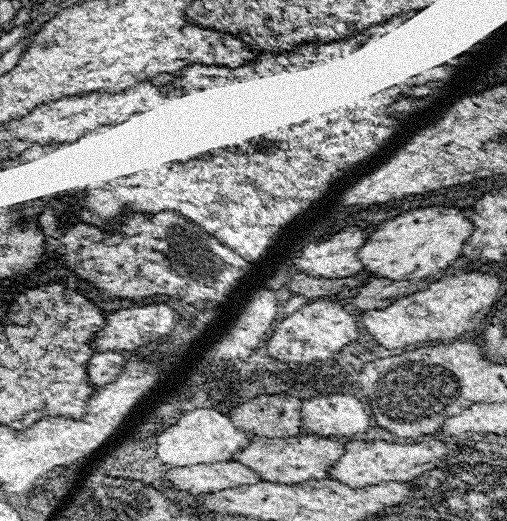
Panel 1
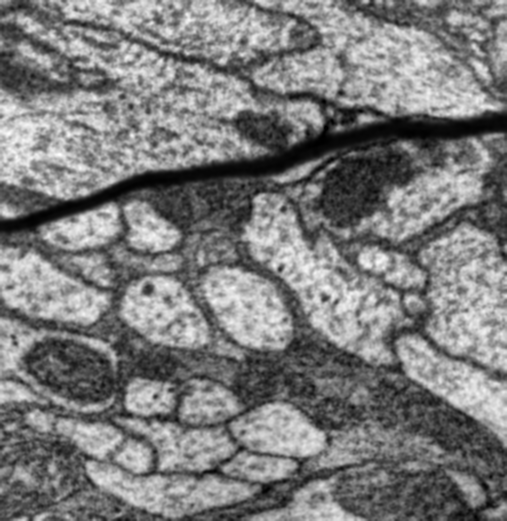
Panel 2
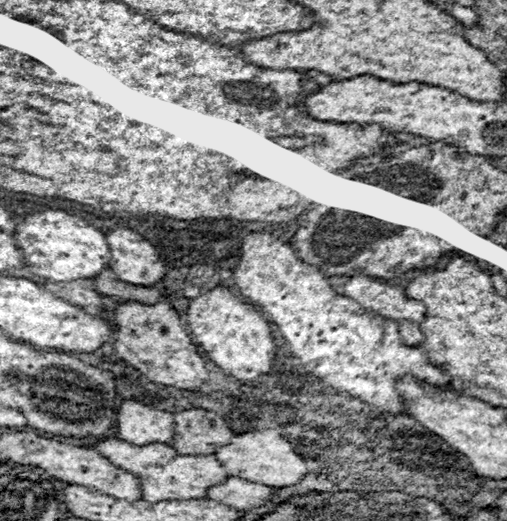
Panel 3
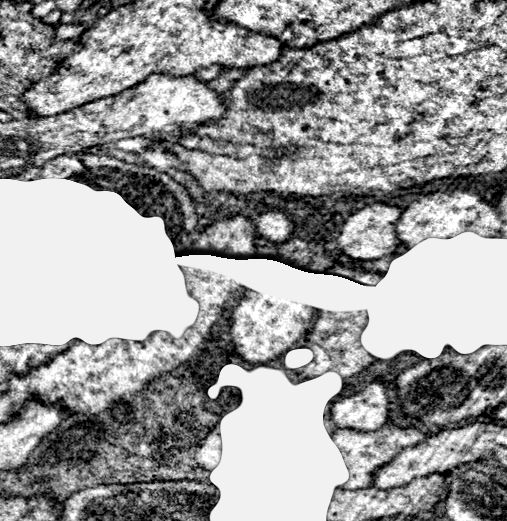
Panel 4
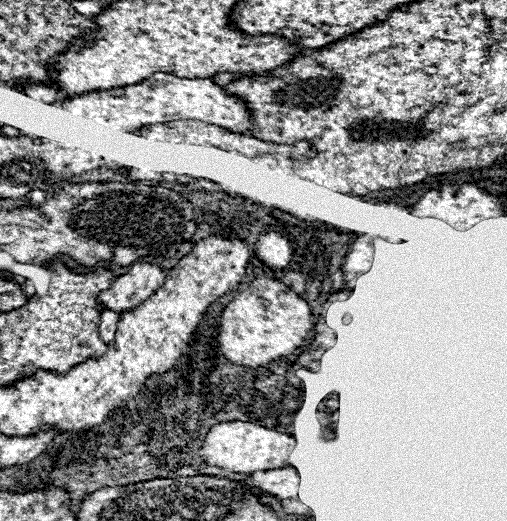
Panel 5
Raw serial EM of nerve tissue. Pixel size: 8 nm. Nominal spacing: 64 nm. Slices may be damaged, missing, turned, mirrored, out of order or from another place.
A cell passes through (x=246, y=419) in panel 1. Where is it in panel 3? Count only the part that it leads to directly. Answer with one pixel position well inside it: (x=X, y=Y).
(x=198, y=432)

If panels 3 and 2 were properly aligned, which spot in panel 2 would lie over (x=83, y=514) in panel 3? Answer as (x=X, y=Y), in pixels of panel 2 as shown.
(x=93, y=487)

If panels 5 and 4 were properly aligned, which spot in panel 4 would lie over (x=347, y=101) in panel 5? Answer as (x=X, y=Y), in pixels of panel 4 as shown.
(x=341, y=106)

